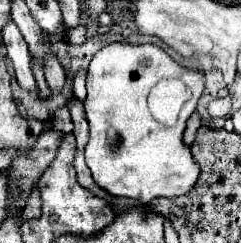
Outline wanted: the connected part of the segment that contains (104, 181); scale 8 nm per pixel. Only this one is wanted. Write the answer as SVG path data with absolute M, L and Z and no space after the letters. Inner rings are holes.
M113 42L103 46L89 64L85 98L85 112L89 120L85 160L97 186L113 196L133 198L143 204L149 204L159 196L175 198L187 194L199 178L199 164L195 162L191 148L183 142L183 132L203 88L203 70L179 66L163 48L155 44ZM163 78L179 78L193 92L175 126L159 124L147 108L151 88Z

